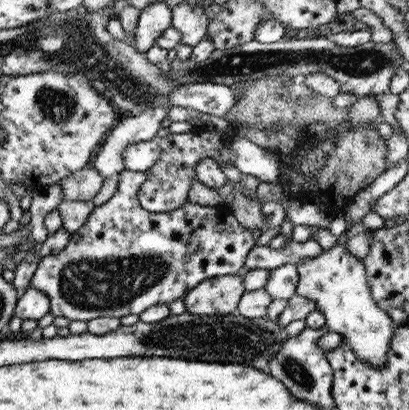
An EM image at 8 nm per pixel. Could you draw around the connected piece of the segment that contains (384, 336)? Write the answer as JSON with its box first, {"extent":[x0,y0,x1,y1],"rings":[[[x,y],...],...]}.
{"extent":[294,220,393,368],"rings":[[[348,220],[346,223],[343,233],[336,239],[336,244],[328,249],[322,249],[321,253],[314,258],[299,258],[297,260],[295,268],[298,272],[298,280],[294,292],[298,296],[309,298],[315,304],[316,310],[323,314],[325,325],[330,331],[337,332],[345,338],[358,360],[370,363],[376,368],[382,368],[385,363],[385,352],[393,333],[392,320],[373,301],[366,282],[363,262],[346,251],[347,236],[350,237],[355,232],[355,229],[348,225]]]}

